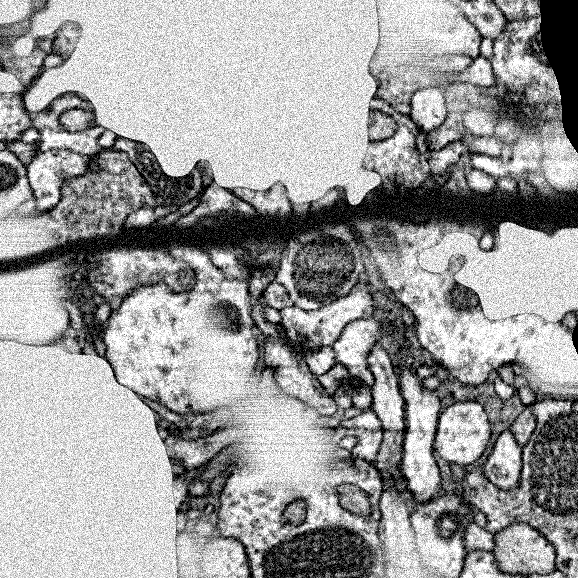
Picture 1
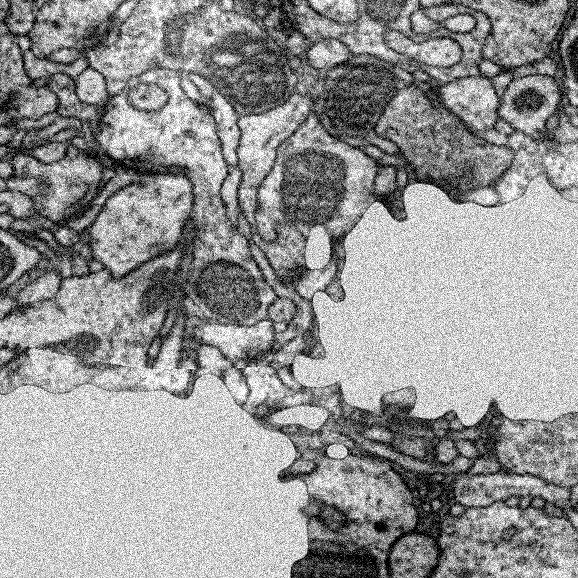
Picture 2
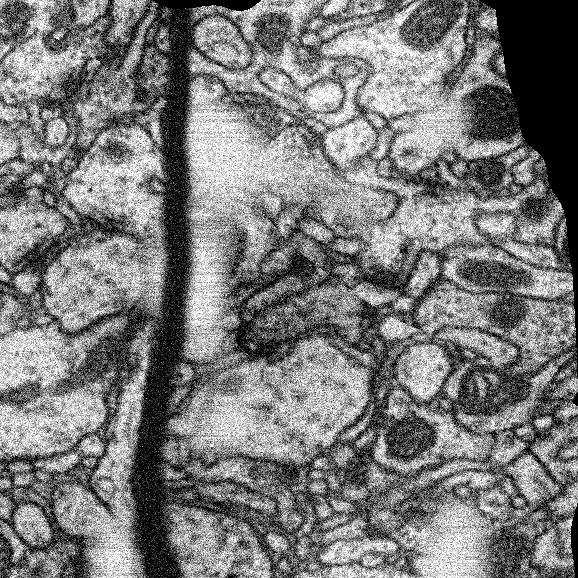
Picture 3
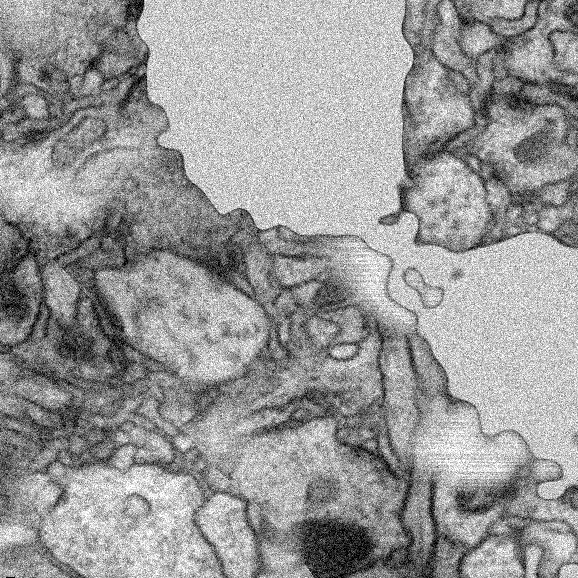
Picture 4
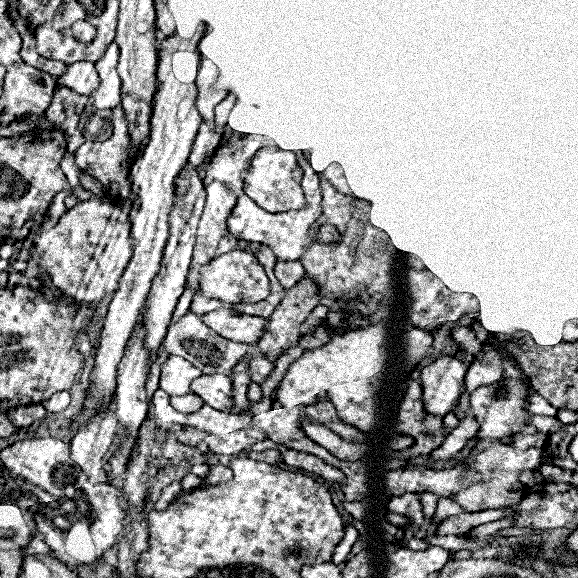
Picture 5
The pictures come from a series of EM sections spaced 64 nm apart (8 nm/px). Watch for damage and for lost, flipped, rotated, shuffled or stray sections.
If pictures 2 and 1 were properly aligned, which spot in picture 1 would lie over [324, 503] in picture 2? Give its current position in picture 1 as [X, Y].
[306, 491]

